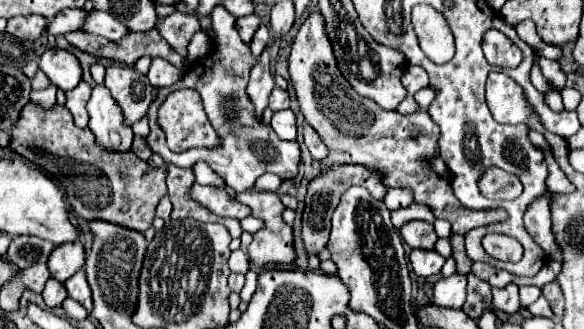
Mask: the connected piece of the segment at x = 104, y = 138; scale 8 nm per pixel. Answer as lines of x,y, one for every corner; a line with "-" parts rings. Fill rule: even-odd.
96,85
92,89
92,97
88,101
90,115
90,131
96,137
96,143
110,151
130,151
132,147
132,129
124,125
124,117
112,95
104,85

